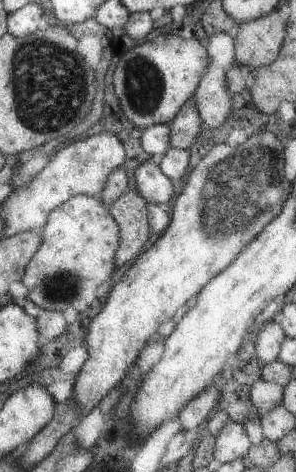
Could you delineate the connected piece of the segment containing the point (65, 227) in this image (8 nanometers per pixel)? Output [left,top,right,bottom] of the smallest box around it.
[19,195,118,312]

